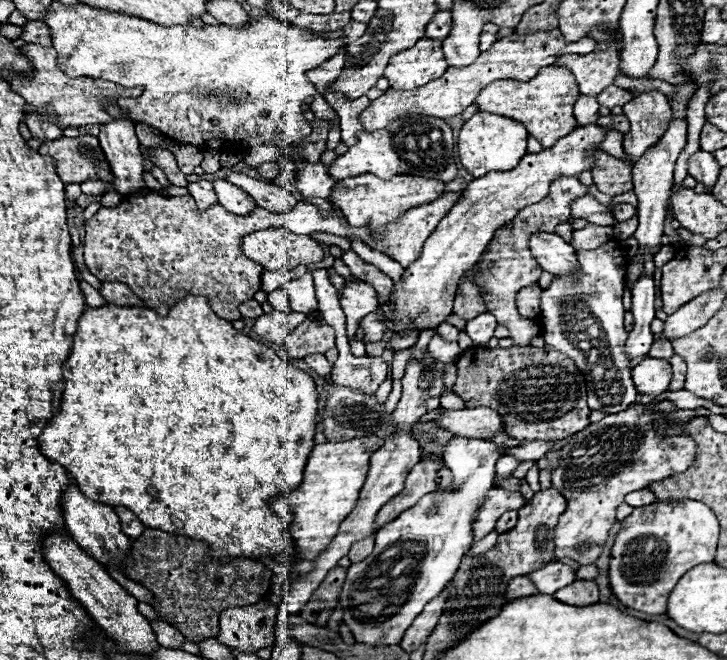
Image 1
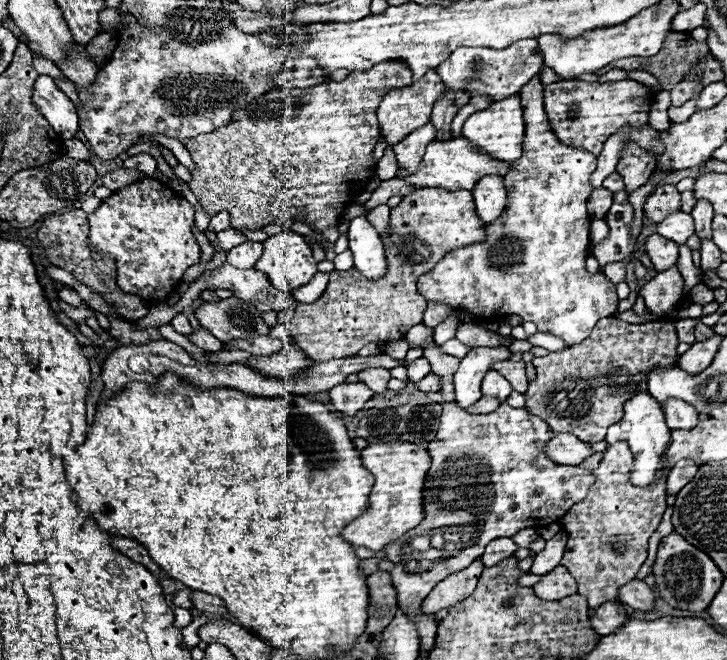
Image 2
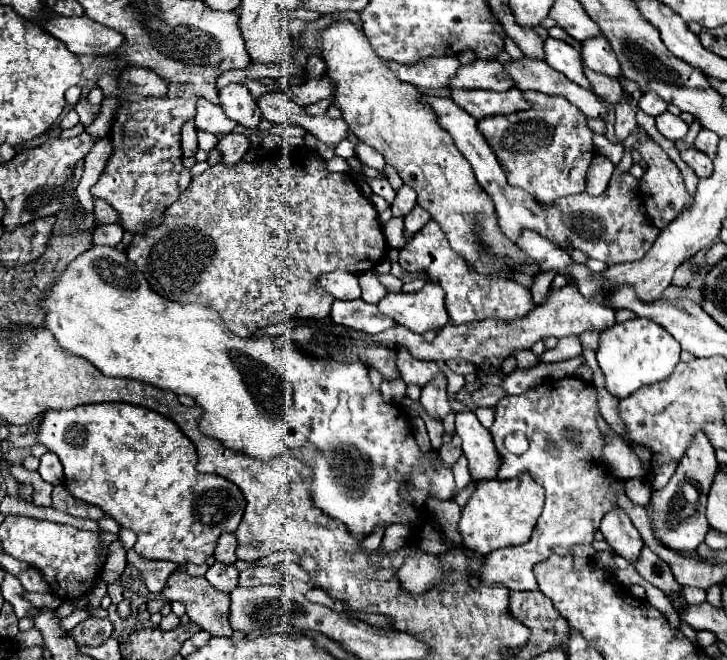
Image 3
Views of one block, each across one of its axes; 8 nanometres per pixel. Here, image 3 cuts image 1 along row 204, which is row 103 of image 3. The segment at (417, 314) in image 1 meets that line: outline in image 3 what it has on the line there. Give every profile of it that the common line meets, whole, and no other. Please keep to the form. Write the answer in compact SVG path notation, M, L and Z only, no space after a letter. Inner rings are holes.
M452 88L450 98L452 102L456 102L456 106L460 106L464 112L468 112L476 120L482 120L484 116L490 116L490 114L508 114L516 110L528 110L528 102L524 100L518 88L512 88L508 92Z

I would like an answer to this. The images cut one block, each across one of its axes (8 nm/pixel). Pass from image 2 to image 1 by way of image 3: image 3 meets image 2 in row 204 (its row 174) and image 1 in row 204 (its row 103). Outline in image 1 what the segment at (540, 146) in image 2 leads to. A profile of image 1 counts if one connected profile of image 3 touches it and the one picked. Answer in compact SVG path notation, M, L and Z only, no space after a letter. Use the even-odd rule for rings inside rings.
M560 176L558 180L551 183L550 194L544 200L536 202L534 206L526 206L524 210L520 210L518 216L510 222L510 228L500 228L496 232L496 236L492 238L492 242L488 244L486 252L482 254L480 276L478 276L476 284L480 286L480 290L484 294L484 302L486 302L488 312L496 316L498 324L502 324L502 326L506 326L510 330L510 338L512 338L514 346L518 346L518 348L530 346L530 342L540 334L536 322L532 322L530 318L522 318L518 314L516 302L514 302L518 290L538 282L540 272L542 272L540 264L528 252L528 236L532 232L554 232L556 224L568 222L570 220L570 204L572 204L572 200L580 198L584 194L588 194L588 188L584 184L580 184L578 178Z

